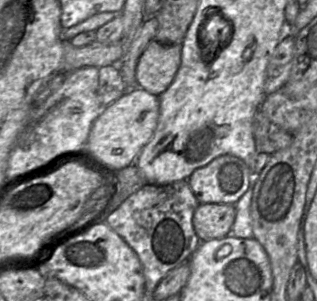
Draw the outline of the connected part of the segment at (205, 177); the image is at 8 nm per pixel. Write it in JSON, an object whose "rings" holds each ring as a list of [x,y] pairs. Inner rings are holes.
{"rings":[[[222,155],[188,178],[188,184],[200,204],[232,204],[254,185],[254,173],[233,155]]]}

